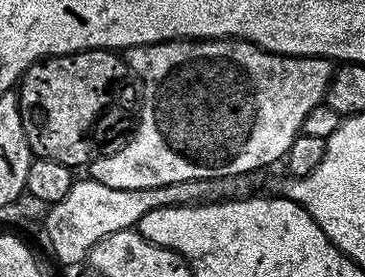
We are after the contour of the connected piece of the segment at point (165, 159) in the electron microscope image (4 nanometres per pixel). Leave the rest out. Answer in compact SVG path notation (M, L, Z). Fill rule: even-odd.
M179 41L169 44L170 55L154 55L158 53L134 53L129 56L130 67L138 67L146 79L150 79L150 99L162 107L162 115L154 115L154 119L142 119L135 114L134 130L130 132L130 140L124 152L126 159L126 187L130 191L154 191L157 187L174 187L177 183L198 183L201 179L234 179L237 175L250 175L253 171L262 171L273 163L278 163L289 156L294 142L303 134L310 114L326 102L330 93L330 82L334 80L335 64L329 59L292 59L288 55L271 55L269 51L255 47L245 41Z

